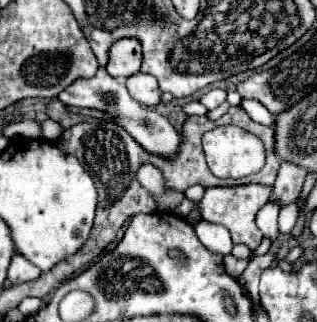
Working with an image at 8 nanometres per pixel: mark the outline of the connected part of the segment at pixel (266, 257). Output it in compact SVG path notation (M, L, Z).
M267 252L262 256L250 260L247 268L239 277L239 283L245 288L247 294L254 305L260 303L259 299L259 281L262 271L270 267L276 259L275 254Z

